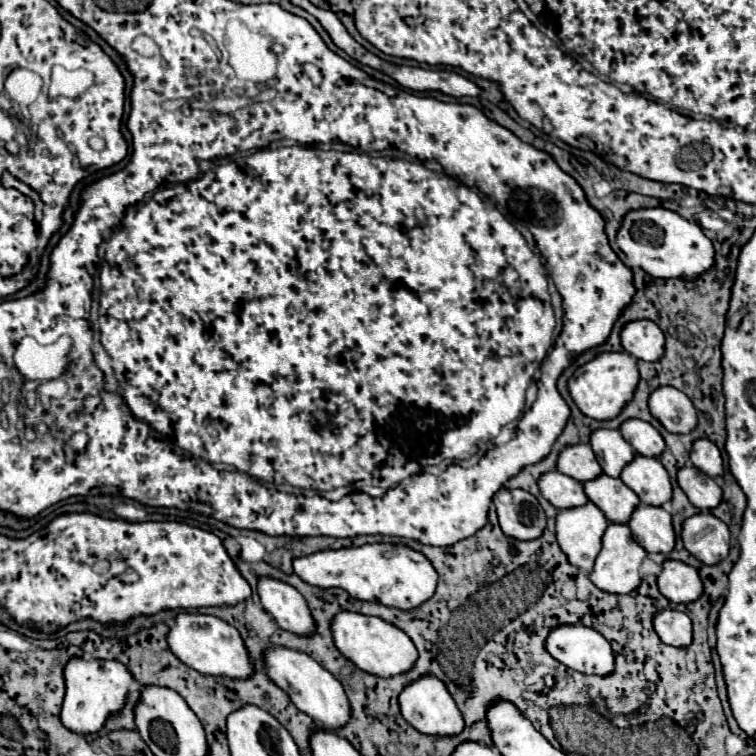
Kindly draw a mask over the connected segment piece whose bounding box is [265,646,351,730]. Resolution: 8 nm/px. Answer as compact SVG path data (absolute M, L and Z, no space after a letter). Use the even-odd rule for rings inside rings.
M277 646L277 648L265 650L265 662L267 662L269 678L291 696L293 704L301 712L309 714L315 722L337 730L337 728L343 728L351 720L351 706L349 706L343 684L325 668L321 668L321 664L317 664L311 656Z

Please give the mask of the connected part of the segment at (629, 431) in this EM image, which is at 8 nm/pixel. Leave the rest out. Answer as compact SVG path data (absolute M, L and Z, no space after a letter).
M627 420L621 426L621 434L633 446L633 450L637 454L641 454L641 456L659 458L663 454L663 450L665 450L663 436L649 422L643 422L643 420Z

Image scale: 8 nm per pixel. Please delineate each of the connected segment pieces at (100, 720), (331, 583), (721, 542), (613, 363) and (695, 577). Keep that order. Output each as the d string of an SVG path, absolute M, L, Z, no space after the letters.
M73 658L65 666L65 702L61 710L61 722L77 734L95 734L99 732L107 718L113 712L119 712L125 706L129 686L133 682L133 674L127 670L125 664L117 660L85 660Z
M365 544L359 548L341 548L341 550L323 550L303 558L293 560L295 574L319 588L341 588L349 592L349 596L367 602L379 602L383 606L413 610L425 600L429 600L437 586L437 572L421 556L407 546L395 544Z
M701 512L683 522L683 544L703 564L713 566L729 556L729 528L711 512Z
M603 352L585 366L581 366L569 380L569 392L579 406L579 410L593 420L611 420L621 414L621 410L633 400L641 376L637 370L637 360L627 352Z
M667 560L663 564L657 584L659 592L673 604L689 604L703 594L703 584L697 570L677 560Z

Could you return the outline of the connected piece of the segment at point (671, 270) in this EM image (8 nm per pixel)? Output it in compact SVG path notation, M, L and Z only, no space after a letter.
M667 208L633 210L623 218L617 244L633 266L643 268L653 278L697 280L715 266L715 248L697 222L685 220Z

